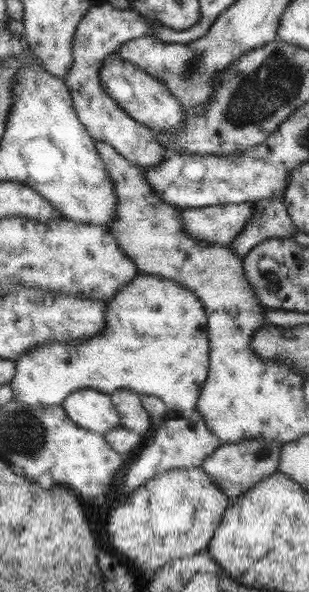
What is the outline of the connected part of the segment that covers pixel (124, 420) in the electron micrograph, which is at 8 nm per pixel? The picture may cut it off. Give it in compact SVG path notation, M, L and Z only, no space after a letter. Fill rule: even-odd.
M120 389L108 394L117 410L119 427L128 429L142 437L149 427L151 418L140 404L139 394L128 389Z

